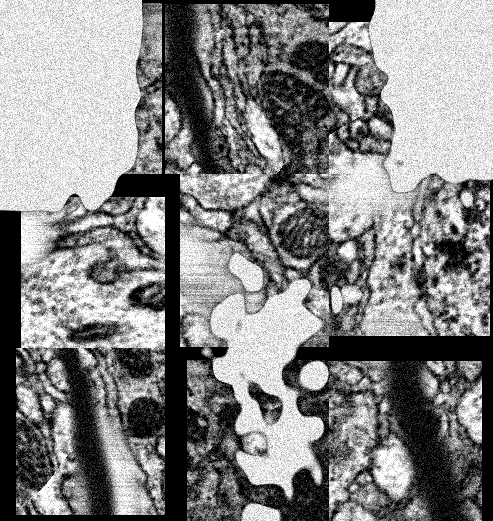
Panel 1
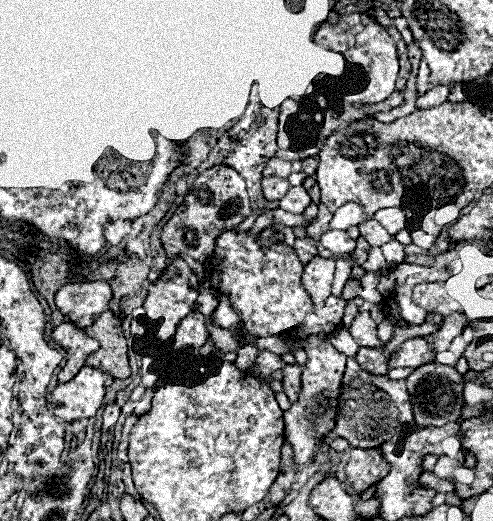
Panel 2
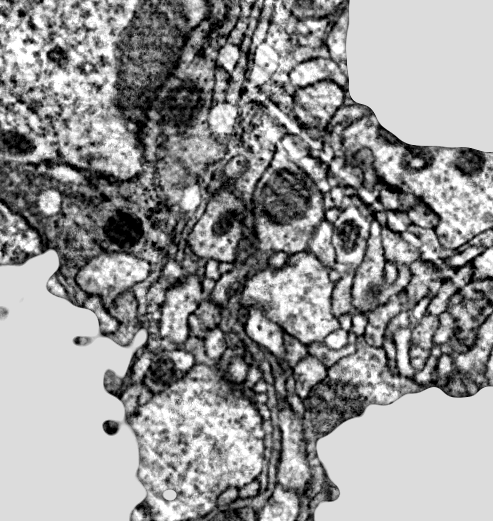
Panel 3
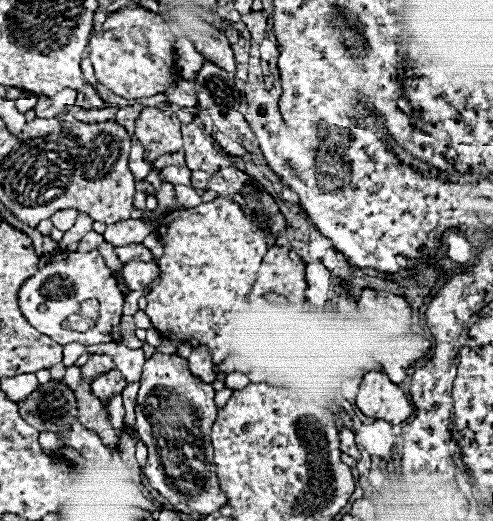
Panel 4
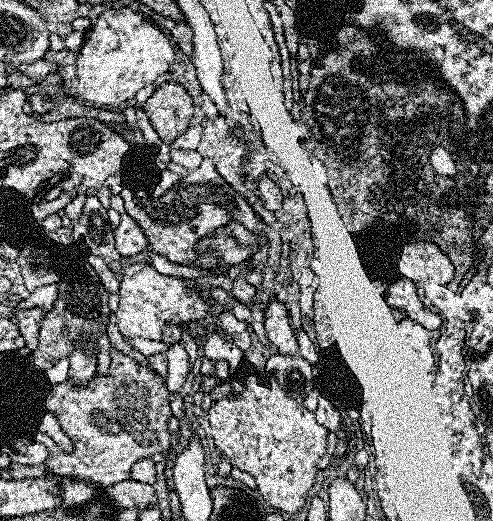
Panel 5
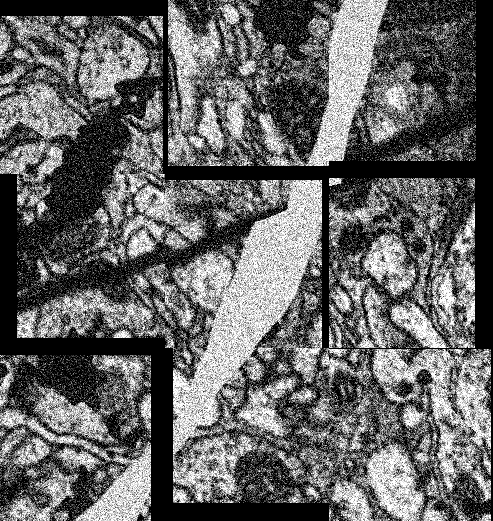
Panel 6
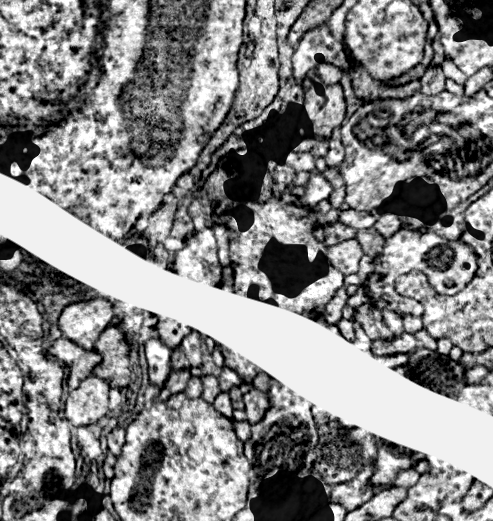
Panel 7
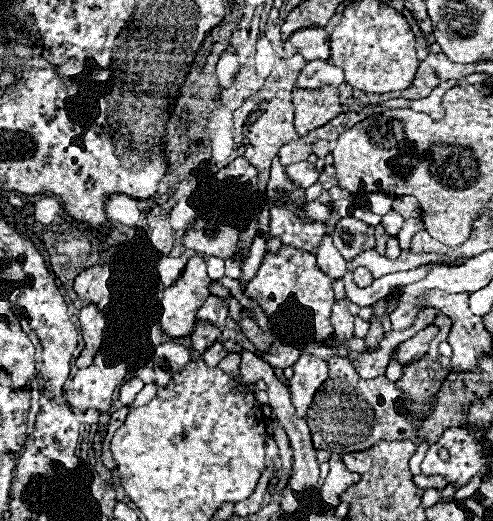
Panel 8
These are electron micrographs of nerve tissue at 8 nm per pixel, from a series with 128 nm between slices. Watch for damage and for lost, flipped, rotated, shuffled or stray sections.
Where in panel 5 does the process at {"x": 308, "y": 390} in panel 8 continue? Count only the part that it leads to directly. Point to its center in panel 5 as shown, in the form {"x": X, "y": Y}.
{"x": 156, "y": 364}

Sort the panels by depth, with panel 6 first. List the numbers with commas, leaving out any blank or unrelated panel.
6, 1, 5, 3, 8, 2, 7, 4

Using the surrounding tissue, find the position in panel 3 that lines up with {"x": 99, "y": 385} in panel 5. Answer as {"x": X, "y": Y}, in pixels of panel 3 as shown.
{"x": 362, "y": 388}

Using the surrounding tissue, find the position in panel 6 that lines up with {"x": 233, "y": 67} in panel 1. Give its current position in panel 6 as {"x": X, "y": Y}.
{"x": 241, "y": 68}

